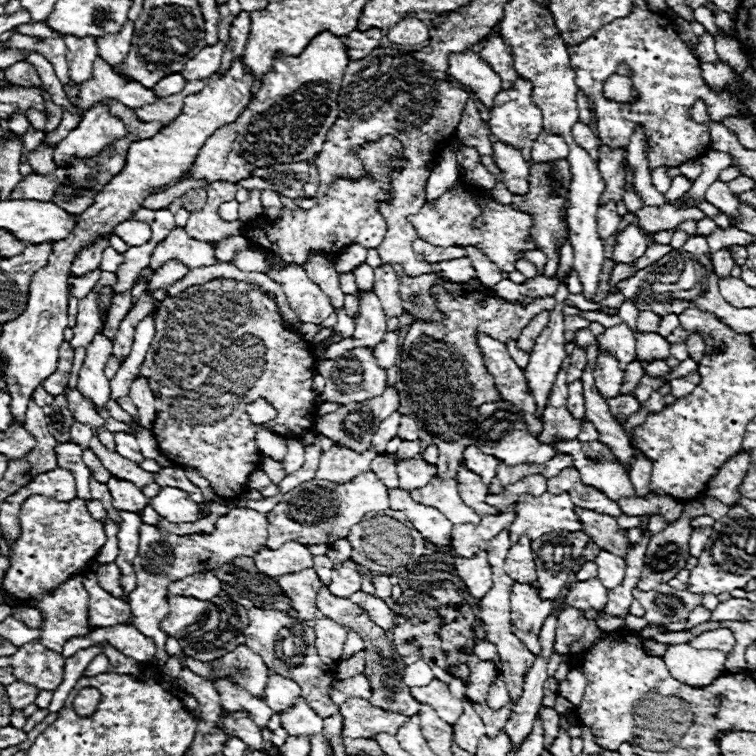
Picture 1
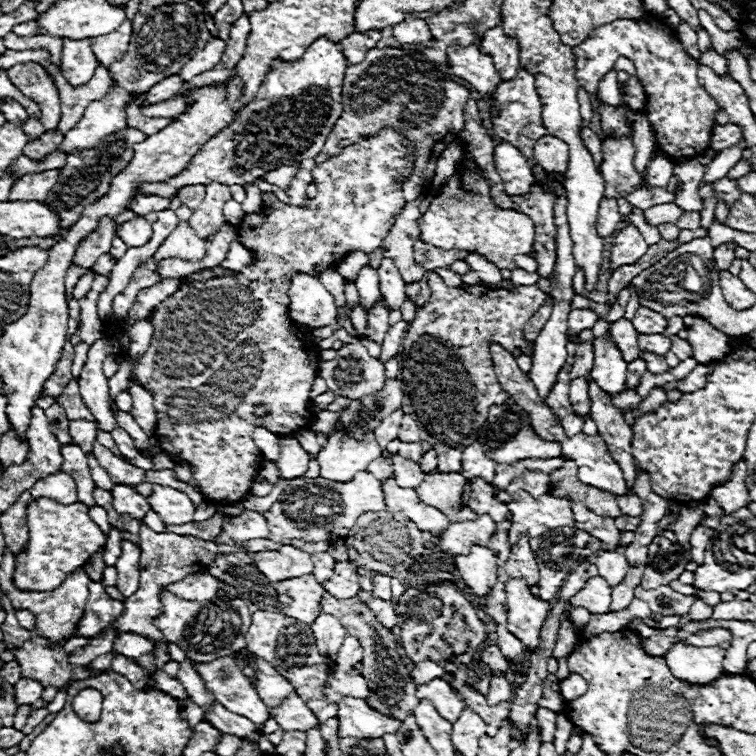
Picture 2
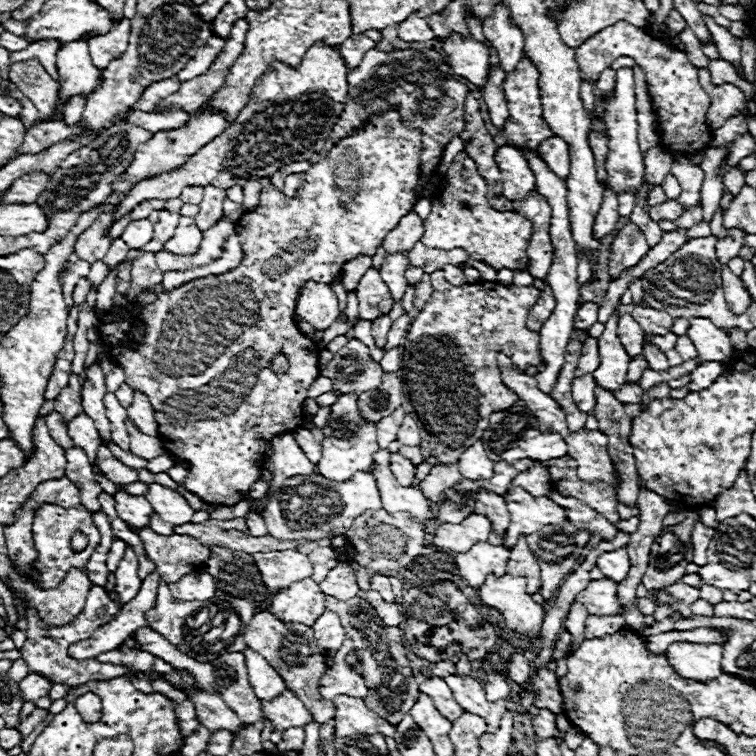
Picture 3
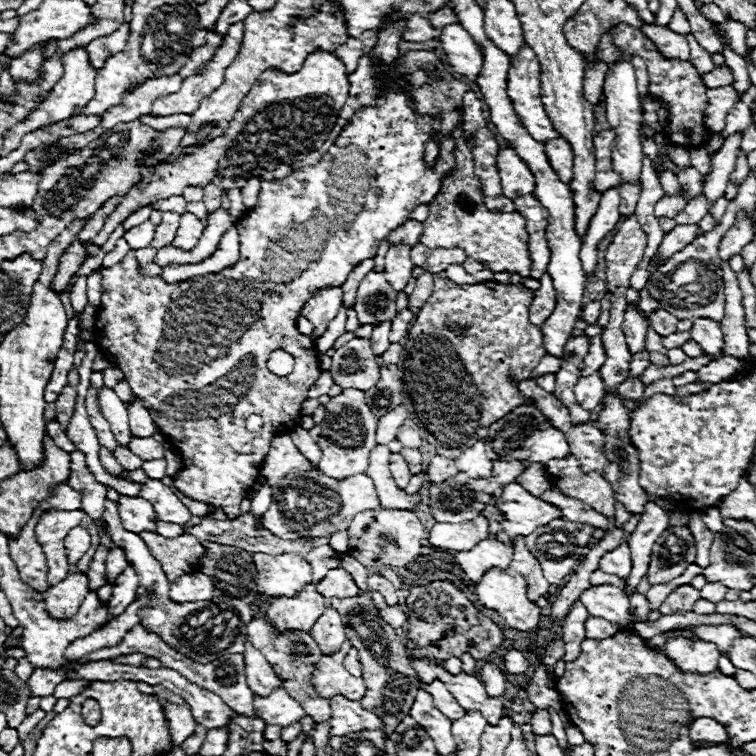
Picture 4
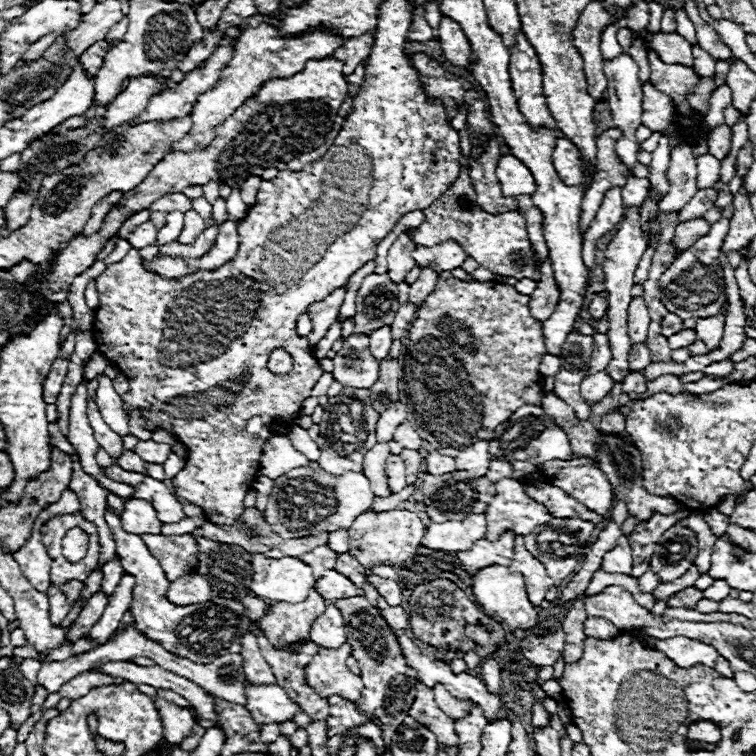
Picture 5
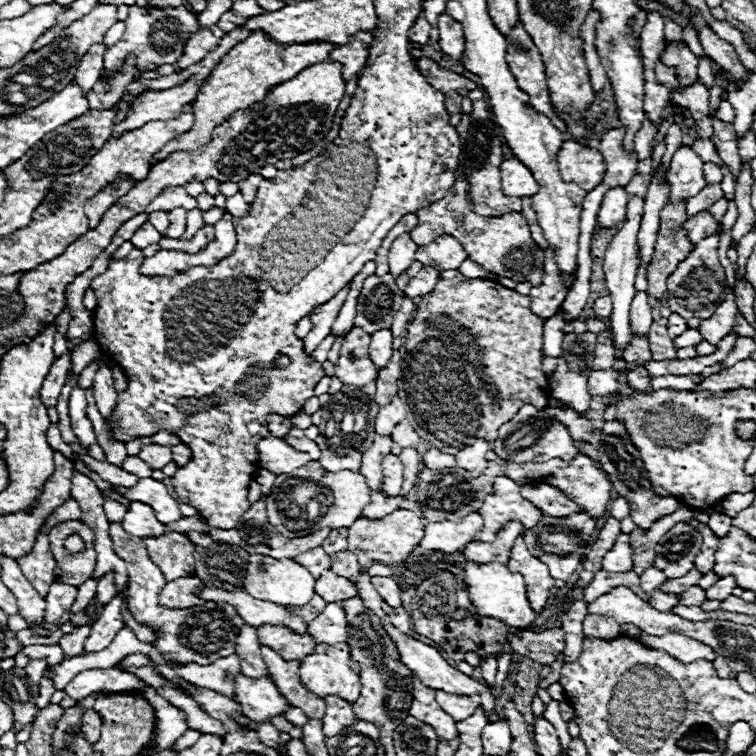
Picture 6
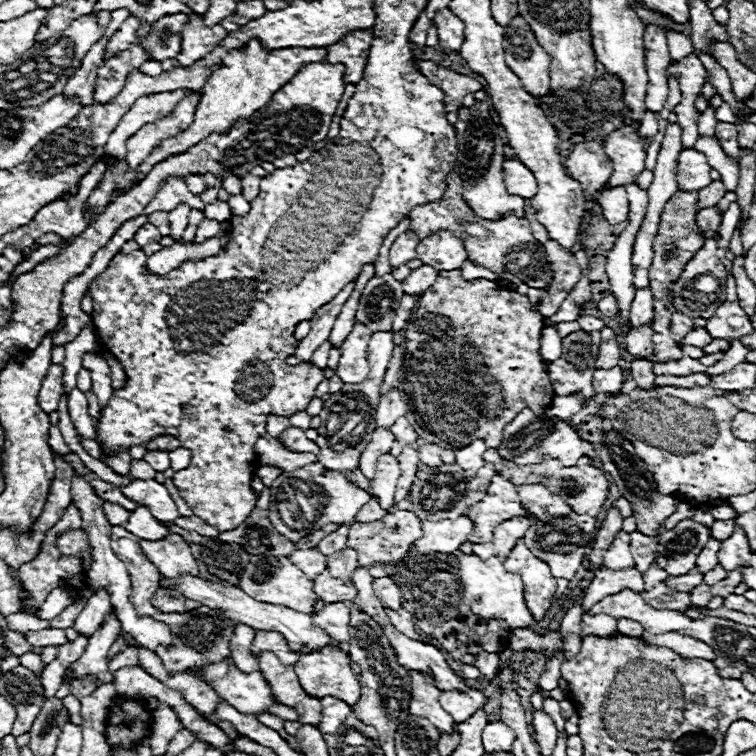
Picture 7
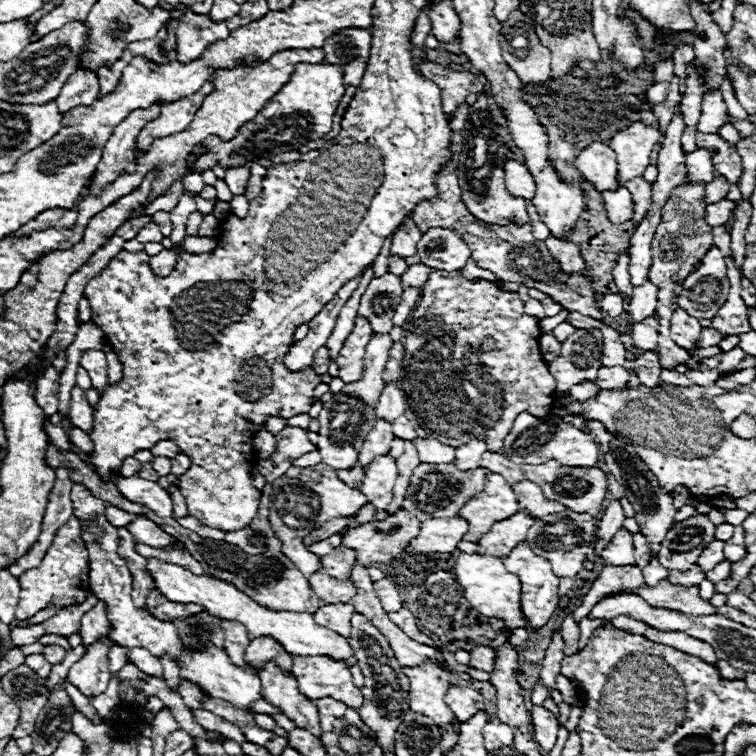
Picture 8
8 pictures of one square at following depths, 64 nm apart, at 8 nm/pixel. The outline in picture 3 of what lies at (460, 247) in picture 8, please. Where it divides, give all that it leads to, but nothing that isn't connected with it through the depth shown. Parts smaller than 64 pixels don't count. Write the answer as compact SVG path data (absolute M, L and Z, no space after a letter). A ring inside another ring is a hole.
M422 242L414 244L410 250L410 264L420 266L426 274L434 270L442 270L446 264L462 264L466 262L468 254L464 250L438 250L438 248L428 248Z

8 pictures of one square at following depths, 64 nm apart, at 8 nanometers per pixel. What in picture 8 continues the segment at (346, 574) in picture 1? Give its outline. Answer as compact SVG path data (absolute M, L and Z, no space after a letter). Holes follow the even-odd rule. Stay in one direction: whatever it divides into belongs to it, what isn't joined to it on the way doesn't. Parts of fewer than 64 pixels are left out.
M316 572L312 578L308 578L308 582L314 594L326 604L350 602L356 596L356 586L350 580L338 580L338 578L326 576L324 572Z

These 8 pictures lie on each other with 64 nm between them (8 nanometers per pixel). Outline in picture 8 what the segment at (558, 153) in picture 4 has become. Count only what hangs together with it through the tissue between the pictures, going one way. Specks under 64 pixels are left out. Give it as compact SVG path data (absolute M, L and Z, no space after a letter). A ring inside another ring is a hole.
M592 142L588 148L580 150L580 154L574 160L574 168L598 192L616 190L620 186L616 180L616 172L618 172L616 156L608 144Z

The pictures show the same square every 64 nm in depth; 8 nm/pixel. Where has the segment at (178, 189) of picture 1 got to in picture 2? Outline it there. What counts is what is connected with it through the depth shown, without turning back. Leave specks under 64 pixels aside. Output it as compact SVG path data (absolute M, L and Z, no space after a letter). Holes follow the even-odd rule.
M138 196L132 210L136 214L148 214L148 212L158 212L164 210L170 204L170 200L162 198L162 196Z

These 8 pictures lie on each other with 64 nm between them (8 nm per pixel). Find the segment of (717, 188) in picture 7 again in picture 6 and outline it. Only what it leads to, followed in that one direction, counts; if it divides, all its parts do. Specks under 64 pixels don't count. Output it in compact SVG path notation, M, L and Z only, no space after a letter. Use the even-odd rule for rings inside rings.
M710 184L706 186L702 192L698 192L698 196L690 198L686 204L686 214L688 216L696 216L698 212L706 212L716 200L720 200L724 194L720 190L720 184Z

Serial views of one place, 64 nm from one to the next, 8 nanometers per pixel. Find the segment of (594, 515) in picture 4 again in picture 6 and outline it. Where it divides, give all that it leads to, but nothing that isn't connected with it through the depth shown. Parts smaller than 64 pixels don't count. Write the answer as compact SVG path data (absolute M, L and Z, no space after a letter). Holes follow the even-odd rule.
M544 482L521 486L520 492L536 508L540 508L544 516L564 518L574 512L578 512L578 514L582 512L582 508L578 508L578 504L574 504L570 498L566 498L558 488Z

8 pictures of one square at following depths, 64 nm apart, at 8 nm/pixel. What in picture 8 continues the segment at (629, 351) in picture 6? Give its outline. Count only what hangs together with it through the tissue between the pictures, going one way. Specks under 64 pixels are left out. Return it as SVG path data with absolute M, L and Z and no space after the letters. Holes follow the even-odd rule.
M650 316L644 322L638 322L632 326L632 346L638 348L640 352L656 350L656 336L658 336L658 318Z

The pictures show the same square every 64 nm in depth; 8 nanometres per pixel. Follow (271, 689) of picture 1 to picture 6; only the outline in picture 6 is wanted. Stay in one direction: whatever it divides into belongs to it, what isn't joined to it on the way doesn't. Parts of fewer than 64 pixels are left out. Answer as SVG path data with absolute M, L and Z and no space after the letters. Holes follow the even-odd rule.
M244 626L236 638L236 654L244 676L268 676L268 668L260 656L260 644L254 626Z

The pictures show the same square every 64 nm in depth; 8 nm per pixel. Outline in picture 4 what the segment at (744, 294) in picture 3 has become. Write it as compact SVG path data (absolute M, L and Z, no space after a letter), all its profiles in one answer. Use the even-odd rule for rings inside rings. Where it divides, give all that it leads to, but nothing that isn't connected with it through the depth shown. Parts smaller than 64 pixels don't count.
M722 262L724 272L724 294L726 294L726 318L722 320L722 332L726 336L726 356L746 358L748 356L748 334L744 326L744 304L742 304L742 290L738 286L736 274L730 270L728 262Z

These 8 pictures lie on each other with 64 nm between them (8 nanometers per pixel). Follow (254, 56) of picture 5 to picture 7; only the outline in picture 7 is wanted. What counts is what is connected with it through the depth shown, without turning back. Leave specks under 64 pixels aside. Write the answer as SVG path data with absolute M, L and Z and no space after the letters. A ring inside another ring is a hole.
M250 40L250 44L246 44L244 48L230 52L230 56L222 60L222 64L210 74L210 78L202 86L200 90L202 96L194 114L194 124L186 132L180 132L178 136L164 140L158 148L154 148L154 152L140 164L136 182L140 182L146 176L146 172L152 170L154 164L166 160L168 156L182 154L188 148L196 146L198 142L206 140L212 132L224 132L238 118L252 116L258 108L262 108L270 100L270 96L276 90L280 90L288 80L292 80L292 76L302 66L312 62L324 62L324 58L326 58L326 48L280 48L278 52L266 52L260 40Z

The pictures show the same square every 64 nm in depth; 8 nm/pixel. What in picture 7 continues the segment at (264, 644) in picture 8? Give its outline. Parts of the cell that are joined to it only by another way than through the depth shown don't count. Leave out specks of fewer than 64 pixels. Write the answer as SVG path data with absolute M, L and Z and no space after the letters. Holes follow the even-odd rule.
M256 632L252 650L256 654L264 652L264 650L270 650L282 660L282 664L294 664L298 660L298 656L308 652L308 648L298 650L298 652L290 652L290 646L286 644L286 640L282 640L282 636L278 632Z

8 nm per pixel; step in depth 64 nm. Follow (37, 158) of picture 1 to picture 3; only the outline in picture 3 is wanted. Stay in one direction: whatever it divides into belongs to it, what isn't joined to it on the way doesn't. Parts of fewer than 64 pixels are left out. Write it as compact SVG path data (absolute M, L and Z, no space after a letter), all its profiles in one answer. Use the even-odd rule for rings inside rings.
M62 120L56 122L44 122L36 128L26 130L26 138L22 148L18 150L18 154L40 154L42 150L50 148L52 144L58 144L60 140L66 140L70 134L80 132L82 126L74 124L74 126L66 126Z

